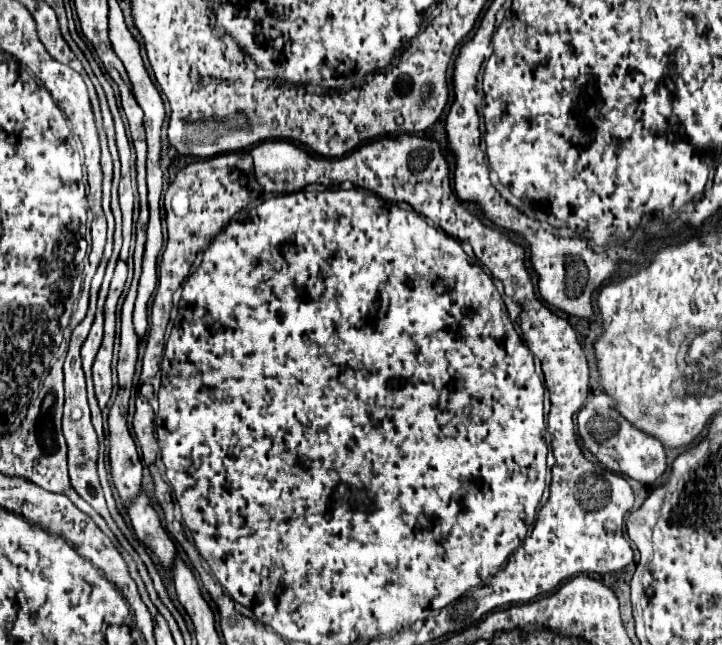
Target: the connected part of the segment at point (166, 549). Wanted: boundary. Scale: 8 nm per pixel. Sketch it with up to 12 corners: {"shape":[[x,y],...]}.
{"shape":[[144,492],[128,506],[138,540],[172,570],[176,546]]}

